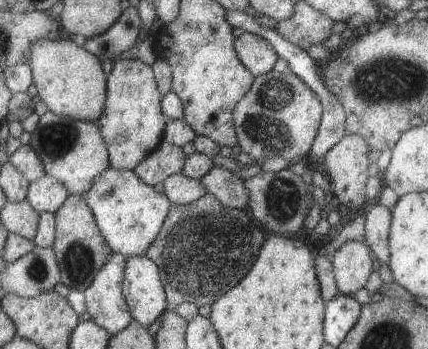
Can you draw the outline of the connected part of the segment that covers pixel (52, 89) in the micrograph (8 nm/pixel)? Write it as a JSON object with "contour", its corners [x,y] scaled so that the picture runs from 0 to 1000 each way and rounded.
{"contour":[[[154,100],[129,117],[105,109],[82,115],[70,129],[65,183],[84,269],[119,324],[217,352],[241,324],[248,221],[236,201],[238,178],[199,138],[180,132]]]}

